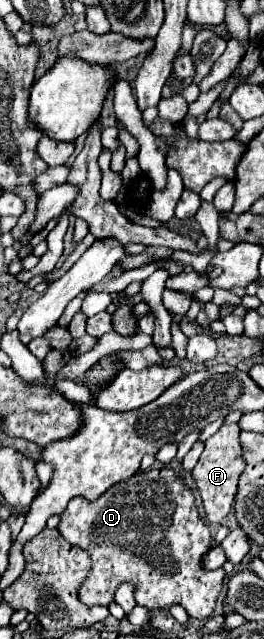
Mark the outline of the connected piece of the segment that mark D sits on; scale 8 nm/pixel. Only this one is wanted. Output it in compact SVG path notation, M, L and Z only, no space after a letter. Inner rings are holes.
M152 469L144 473L136 473L134 477L116 483L94 503L74 497L64 513L60 515L58 531L76 547L90 551L92 555L92 571L78 597L86 605L110 605L114 601L114 593L122 583L130 583L134 587L134 599L138 605L150 609L168 609L172 603L180 603L190 617L208 619L214 611L216 597L222 589L224 569L206 571L202 569L202 557L212 547L212 537L208 525L200 519L198 509L194 505L194 495L182 483L182 479L172 469Z

